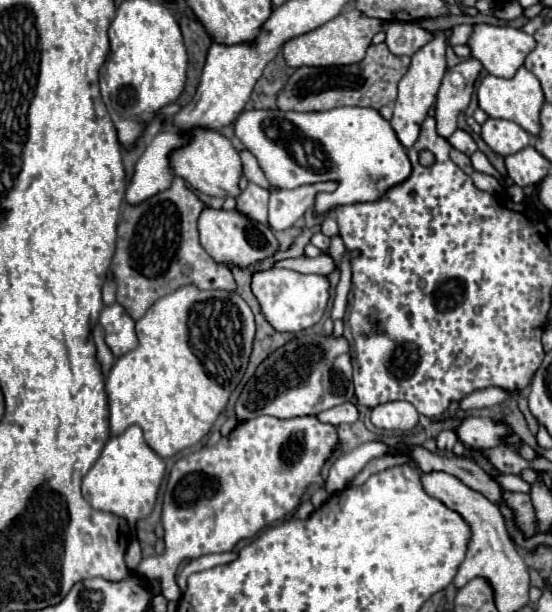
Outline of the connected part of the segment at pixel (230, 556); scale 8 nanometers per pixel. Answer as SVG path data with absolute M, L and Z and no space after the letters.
M227 552L220 554L209 554L191 560L189 563L186 564L186 567L182 569L180 575L177 578L177 584L180 587L181 594L183 595L187 589L188 575L213 568L215 566L227 564L235 560L237 556L237 553Z

